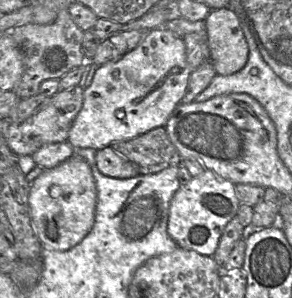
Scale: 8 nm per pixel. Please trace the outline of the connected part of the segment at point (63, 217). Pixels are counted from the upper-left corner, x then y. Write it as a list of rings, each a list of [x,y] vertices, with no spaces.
[[[73,155],[43,172],[30,184],[29,207],[37,237],[43,248],[66,251],[91,231],[95,221],[97,189],[89,164]]]

